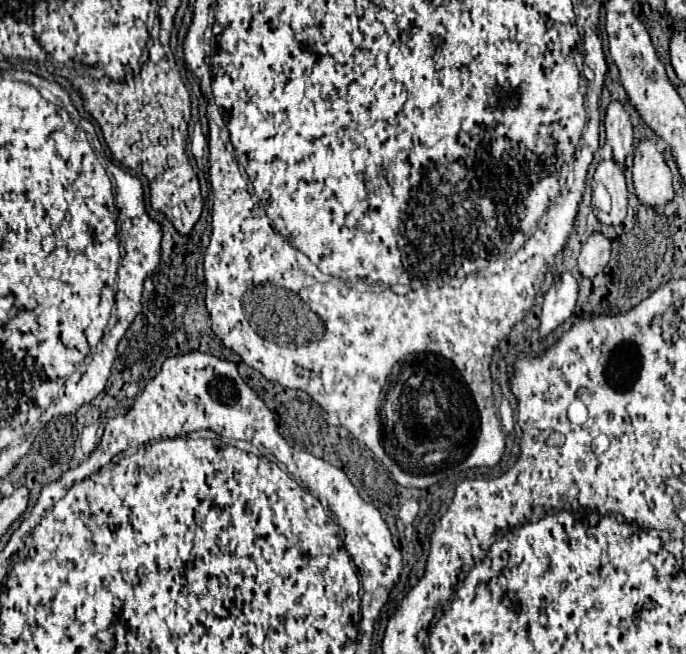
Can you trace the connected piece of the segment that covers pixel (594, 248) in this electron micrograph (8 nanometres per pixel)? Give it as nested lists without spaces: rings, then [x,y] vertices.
[[[595,231],[583,243],[577,267],[583,277],[593,277],[601,273],[601,269],[605,269],[605,265],[609,263],[609,257],[611,257],[611,239],[605,233]]]

